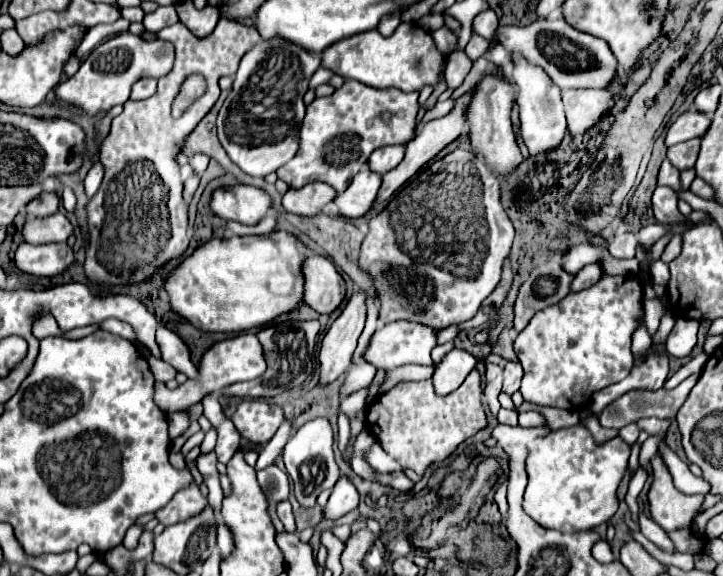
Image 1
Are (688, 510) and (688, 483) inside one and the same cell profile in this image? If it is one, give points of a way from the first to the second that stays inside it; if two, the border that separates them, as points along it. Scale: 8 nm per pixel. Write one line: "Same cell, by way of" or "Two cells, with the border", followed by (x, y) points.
Two cells, with the border (657, 454), (663, 459), (663, 463), (667, 466), (673, 483), (679, 491), (687, 495), (699, 494), (704, 496)

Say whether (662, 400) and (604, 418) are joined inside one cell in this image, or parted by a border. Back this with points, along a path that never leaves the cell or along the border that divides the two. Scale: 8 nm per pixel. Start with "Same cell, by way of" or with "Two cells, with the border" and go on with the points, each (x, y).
Same cell, by way of (633, 408)

